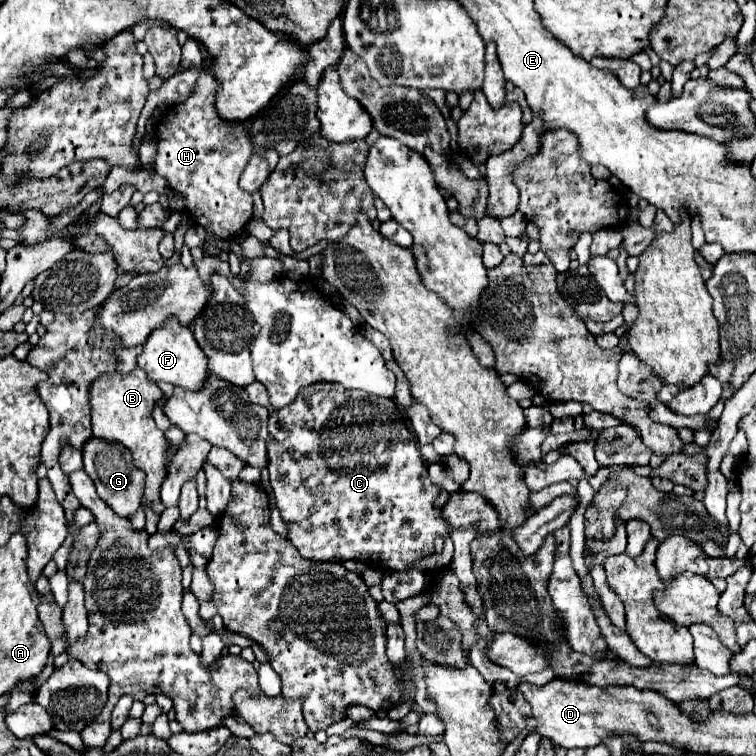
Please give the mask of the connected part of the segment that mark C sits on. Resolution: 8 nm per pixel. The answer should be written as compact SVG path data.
M317 382L307 388L303 388L297 398L281 408L275 410L269 416L269 438L267 438L267 456L269 456L269 474L271 474L271 488L275 494L275 504L281 512L281 518L289 522L289 542L299 550L301 556L307 560L327 562L331 558L341 560L359 560L367 562L371 566L383 568L383 570L407 570L411 564L423 560L425 556L435 552L435 540L437 538L449 538L451 528L449 522L443 518L441 508L435 508L435 500L441 494L441 488L437 488L427 474L427 464L421 458L421 452L417 448L417 440L409 426L405 424L401 408L391 398L371 396L367 392L359 390L347 390L341 384L329 384L329 382Z

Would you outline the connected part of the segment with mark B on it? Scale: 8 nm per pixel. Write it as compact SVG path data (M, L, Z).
M135 368L133 372L129 372L125 376L117 374L117 372L105 374L99 380L95 380L93 388L91 388L93 436L117 440L127 450L131 450L135 468L139 468L147 474L145 490L143 490L143 498L141 498L141 508L151 504L151 508L157 514L161 514L165 510L165 506L161 504L161 498L159 498L159 488L165 480L167 448L169 448L165 434L157 428L157 424L151 416L159 398L163 398L161 388L157 384L153 384L151 380L147 380L147 376L145 376L145 372L141 372L141 368Z

